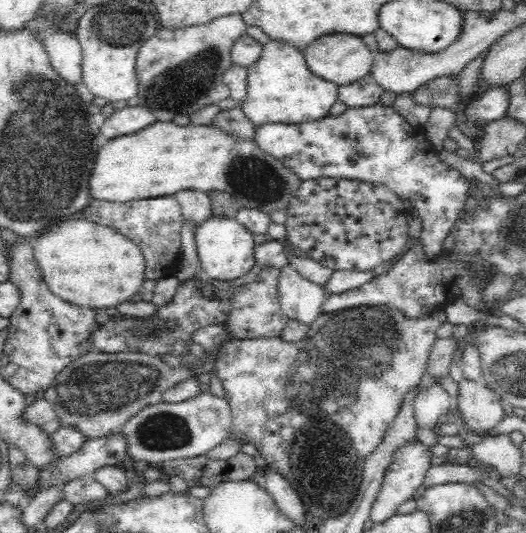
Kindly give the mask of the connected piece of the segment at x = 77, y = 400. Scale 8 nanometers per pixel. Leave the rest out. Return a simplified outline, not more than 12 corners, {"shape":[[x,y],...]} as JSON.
{"shape":[[90,349],[44,390],[62,427],[119,433],[195,377],[144,353]]}

